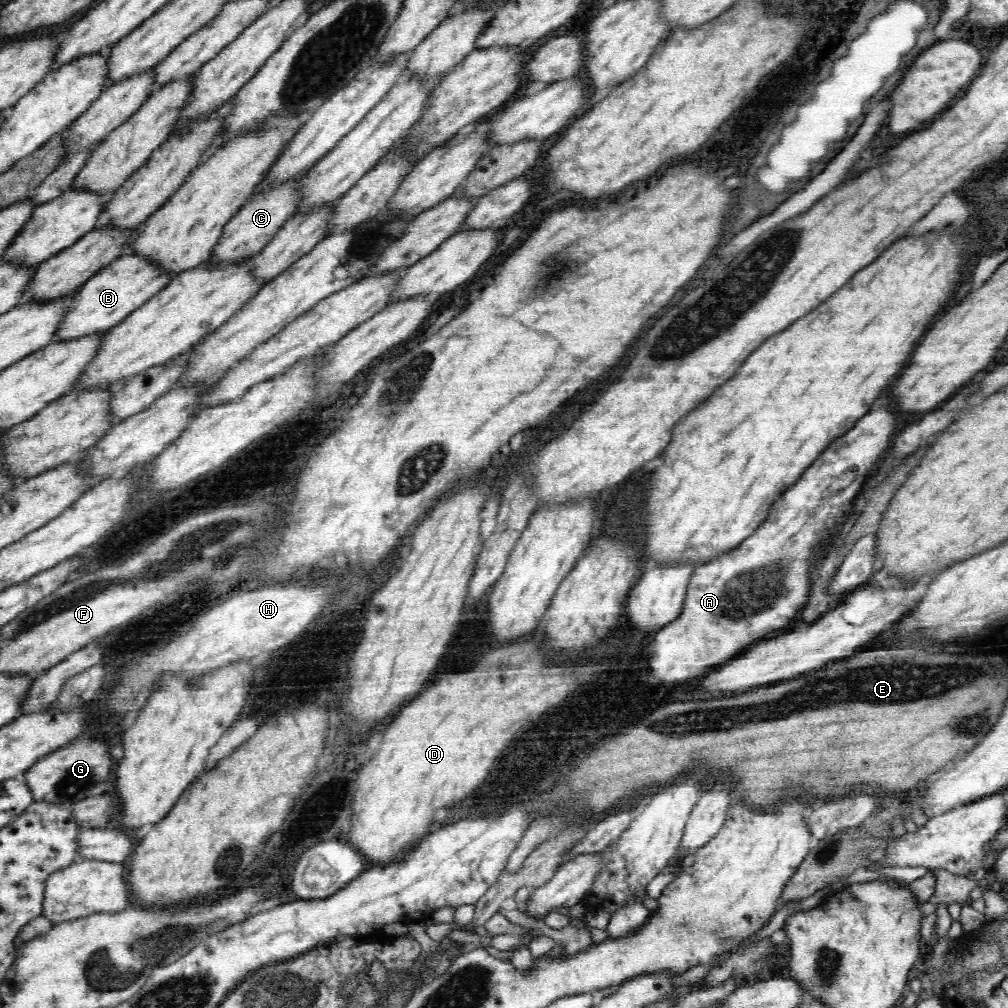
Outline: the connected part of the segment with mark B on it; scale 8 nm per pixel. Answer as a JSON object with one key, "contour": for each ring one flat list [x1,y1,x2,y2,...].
{"contour":[[136,254,120,256,111,264,92,275,76,292,69,311,60,321,54,341,77,340,80,336,90,336,96,332,107,332,120,324,131,312,143,305,149,298,160,292,172,278,166,275,156,262]]}

